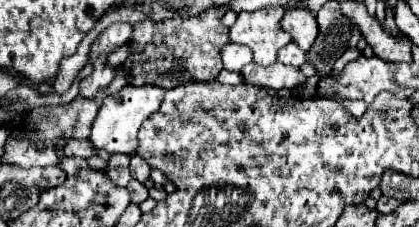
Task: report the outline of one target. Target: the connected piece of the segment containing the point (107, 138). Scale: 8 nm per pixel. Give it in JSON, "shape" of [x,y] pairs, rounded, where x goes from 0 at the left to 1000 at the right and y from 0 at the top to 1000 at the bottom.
{"shape":[[[341,374],[341,383],[294,383],[289,410],[279,419],[260,419],[251,436],[251,454],[241,463],[227,542],[217,559],[217,630],[232,656],[251,656],[255,674],[322,674],[327,656],[327,577],[337,559],[337,542],[379,480],[384,445],[389,445],[394,401],[365,374]]]}

